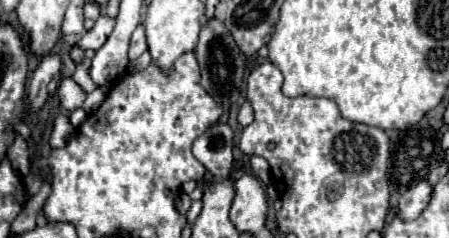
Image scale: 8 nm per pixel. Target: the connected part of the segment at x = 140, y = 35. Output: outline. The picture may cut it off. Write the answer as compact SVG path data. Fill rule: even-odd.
M138 24L138 28L134 30L132 38L130 38L130 48L128 52L129 60L136 60L142 52L148 50L148 44L146 44L146 34L144 34L144 26Z

